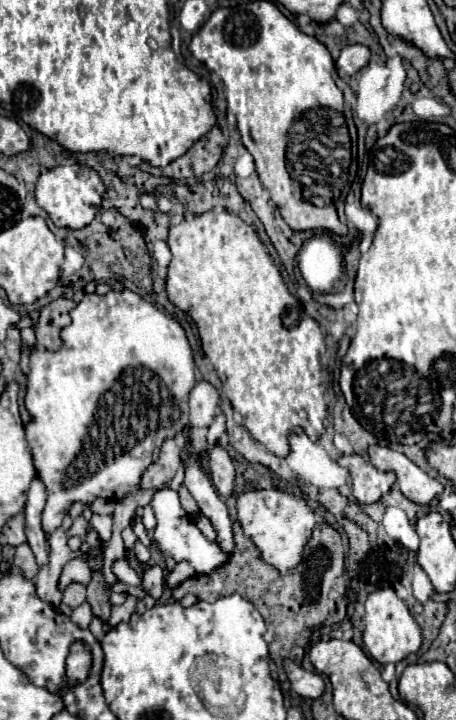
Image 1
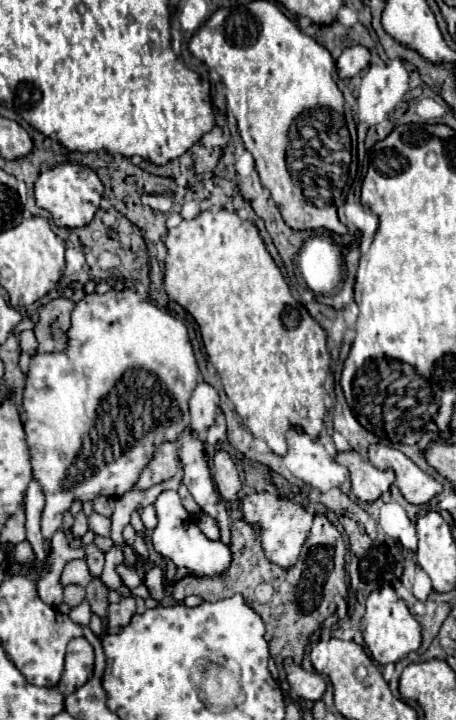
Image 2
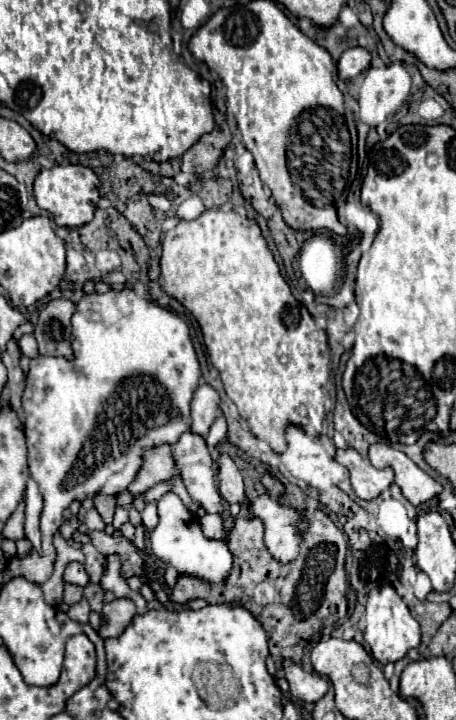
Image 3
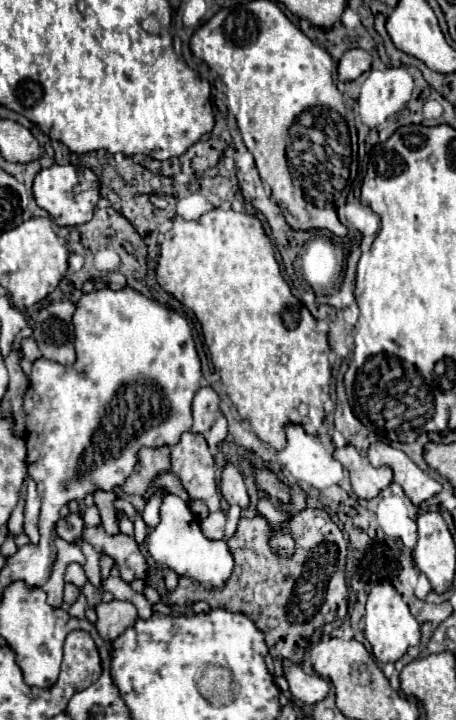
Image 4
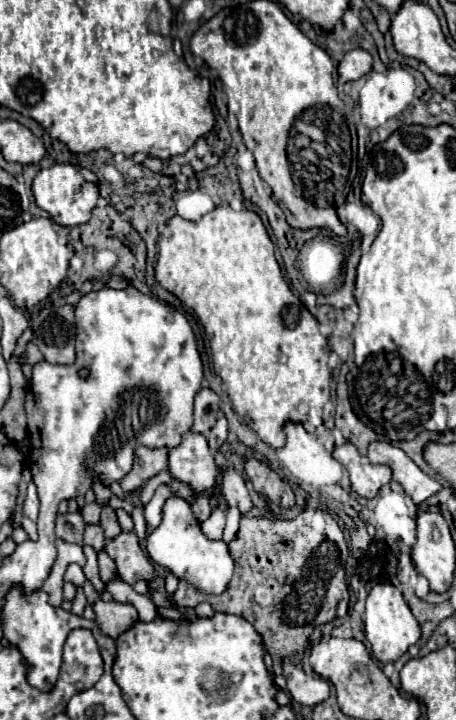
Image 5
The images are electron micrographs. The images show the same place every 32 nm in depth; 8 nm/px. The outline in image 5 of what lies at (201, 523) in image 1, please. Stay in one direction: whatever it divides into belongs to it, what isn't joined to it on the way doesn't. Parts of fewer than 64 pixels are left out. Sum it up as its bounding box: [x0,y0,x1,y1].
[202,508,226,540]

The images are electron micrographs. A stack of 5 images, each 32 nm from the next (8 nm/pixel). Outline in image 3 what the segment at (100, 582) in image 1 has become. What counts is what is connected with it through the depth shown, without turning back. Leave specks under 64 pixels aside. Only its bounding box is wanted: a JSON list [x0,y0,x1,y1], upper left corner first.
[84,584,104,612]

